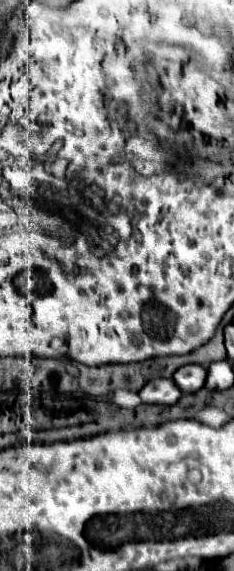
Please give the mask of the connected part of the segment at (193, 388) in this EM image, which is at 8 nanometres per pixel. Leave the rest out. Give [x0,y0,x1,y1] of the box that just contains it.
[173,364,207,394]

